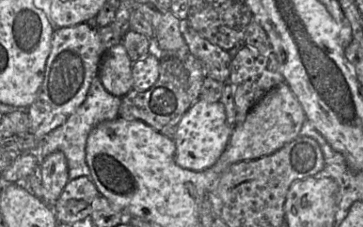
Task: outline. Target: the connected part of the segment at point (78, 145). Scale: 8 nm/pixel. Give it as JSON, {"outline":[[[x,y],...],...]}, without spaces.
{"outline":[[[99,77],[93,79],[87,93],[87,97],[82,105],[66,120],[64,124],[47,134],[35,150],[27,152],[37,152],[38,166],[51,153],[61,151],[64,153],[68,166],[69,181],[79,177],[91,179],[91,172],[86,162],[86,144],[91,130],[103,121],[114,120],[118,117],[118,110],[121,98],[106,91]]]}

